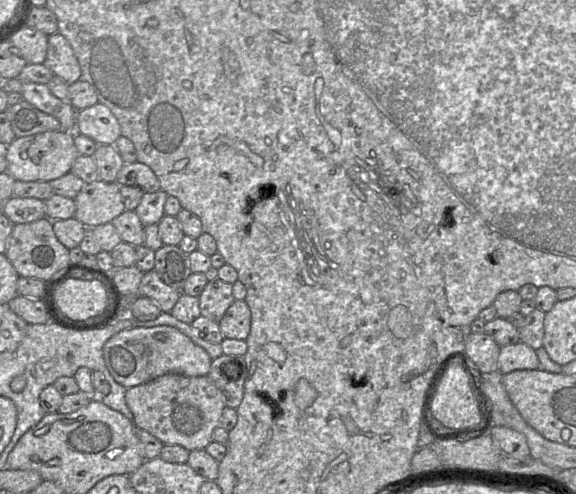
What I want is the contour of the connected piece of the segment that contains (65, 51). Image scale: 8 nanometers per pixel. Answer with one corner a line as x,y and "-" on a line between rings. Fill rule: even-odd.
59,32
48,36
47,55
43,64
68,85
81,77
81,69
68,40

